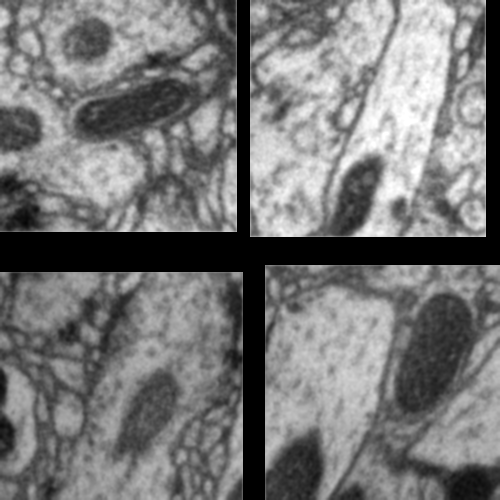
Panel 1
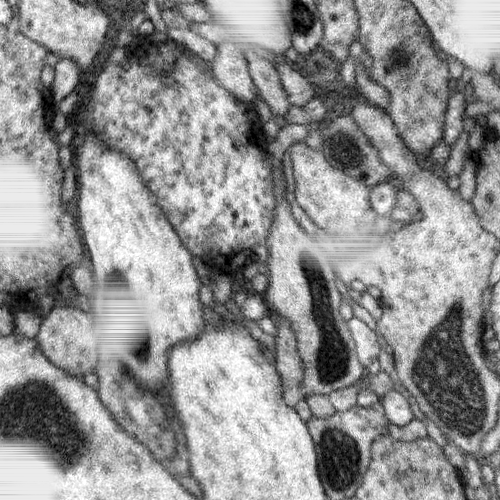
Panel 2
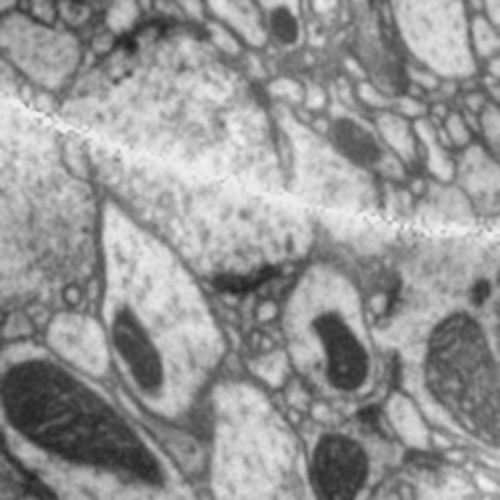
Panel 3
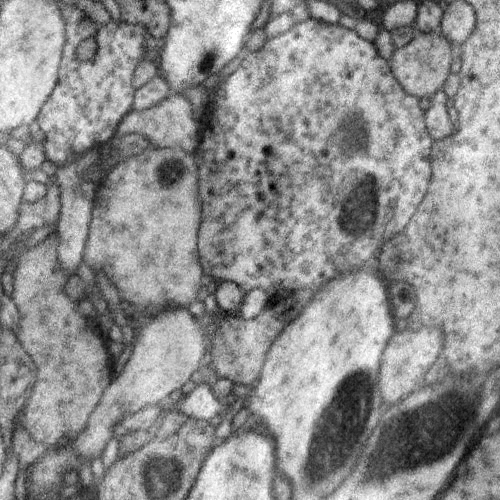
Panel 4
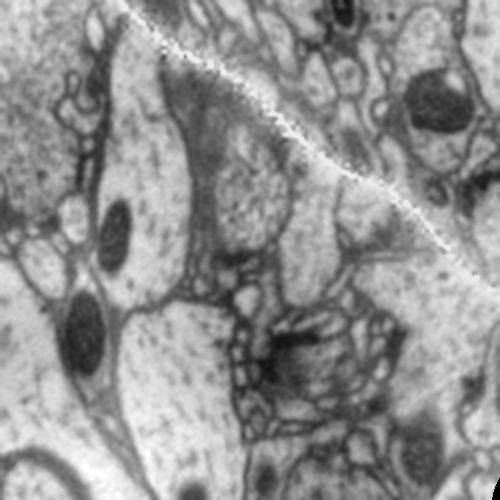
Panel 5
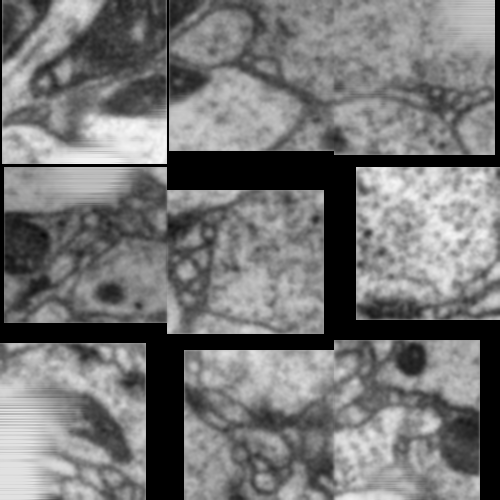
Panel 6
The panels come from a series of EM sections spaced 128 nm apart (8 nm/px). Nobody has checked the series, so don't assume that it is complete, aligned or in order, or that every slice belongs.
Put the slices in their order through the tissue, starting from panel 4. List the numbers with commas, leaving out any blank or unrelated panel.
4, 6, 3, 2, 5, 1

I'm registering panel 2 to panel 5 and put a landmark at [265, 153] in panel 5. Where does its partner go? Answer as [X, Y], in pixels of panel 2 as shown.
[228, 146]

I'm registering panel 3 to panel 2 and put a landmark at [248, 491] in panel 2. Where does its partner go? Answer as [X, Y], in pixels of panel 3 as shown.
[244, 496]

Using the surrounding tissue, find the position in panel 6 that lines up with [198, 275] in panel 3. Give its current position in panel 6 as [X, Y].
[237, 210]

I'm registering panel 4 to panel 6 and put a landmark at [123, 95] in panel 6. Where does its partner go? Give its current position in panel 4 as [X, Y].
[351, 421]

